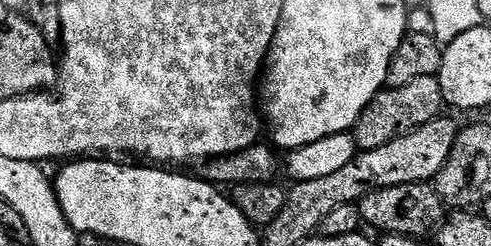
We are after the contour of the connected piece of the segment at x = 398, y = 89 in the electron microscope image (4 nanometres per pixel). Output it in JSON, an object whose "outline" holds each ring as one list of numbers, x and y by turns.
{"outline":[[420,76,420,80,412,80,412,84,383,88,358,117,358,123,352,131,354,145,359,151,380,148,383,144,396,140,396,136,428,124,439,117,443,110,441,86,435,76]]}

